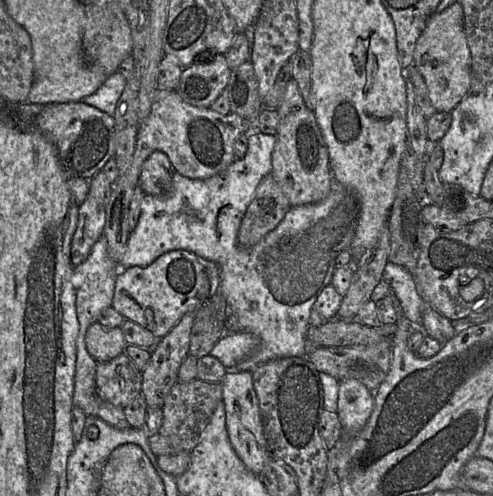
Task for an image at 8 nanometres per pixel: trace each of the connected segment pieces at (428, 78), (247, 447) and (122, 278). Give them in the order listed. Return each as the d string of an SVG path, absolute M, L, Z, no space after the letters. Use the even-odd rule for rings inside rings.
M455 1L444 11L431 16L416 43L414 63L425 80L437 112L452 112L470 93L471 54L464 32L464 12L459 2Z
M227 371L221 384L226 427L231 445L245 466L251 472L259 475L271 453L264 434L259 403L253 386L252 372Z
M186 250L169 251L147 267L120 269L111 306L126 320L150 331L156 339L166 336L188 312L196 310L219 290L219 266Z

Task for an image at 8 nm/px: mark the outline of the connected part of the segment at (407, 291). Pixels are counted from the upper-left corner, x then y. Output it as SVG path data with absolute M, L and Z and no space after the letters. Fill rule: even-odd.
M388 261L382 281L389 285L398 299L402 314L416 327L420 327L424 300L418 293L412 273L405 267Z

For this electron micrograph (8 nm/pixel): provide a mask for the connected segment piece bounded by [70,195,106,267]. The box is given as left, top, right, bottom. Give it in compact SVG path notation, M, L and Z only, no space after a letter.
M88 195L78 207L77 226L71 240L70 251L74 267L87 259L93 245L102 236L105 224L105 204L99 203Z

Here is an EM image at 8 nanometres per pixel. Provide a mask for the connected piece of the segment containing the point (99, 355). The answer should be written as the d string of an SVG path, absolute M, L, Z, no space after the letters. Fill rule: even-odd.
M94 322L88 327L85 344L89 354L98 363L117 357L127 346L120 327L106 327L99 322Z

